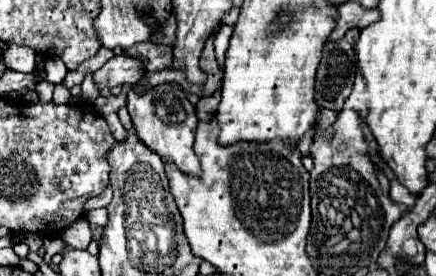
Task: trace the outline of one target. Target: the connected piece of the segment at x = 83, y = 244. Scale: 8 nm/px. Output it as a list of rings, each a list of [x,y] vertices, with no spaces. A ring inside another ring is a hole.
[[[85,218],[77,220],[73,224],[73,228],[67,228],[61,238],[65,240],[67,246],[73,246],[77,250],[87,250],[89,242],[91,242],[91,230],[89,230],[89,222]]]

